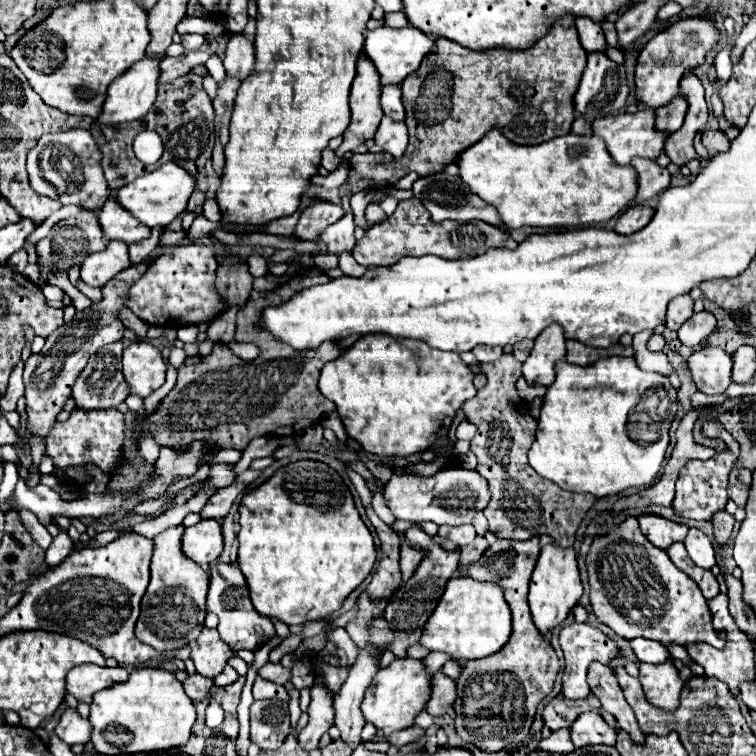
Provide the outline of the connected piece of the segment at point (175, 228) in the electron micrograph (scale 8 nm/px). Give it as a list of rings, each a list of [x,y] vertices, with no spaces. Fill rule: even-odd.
[[[176,216],[160,234],[160,246],[180,246],[186,238],[186,232],[182,230],[182,216]]]

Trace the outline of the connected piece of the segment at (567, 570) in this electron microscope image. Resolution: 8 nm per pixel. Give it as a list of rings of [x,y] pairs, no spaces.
[[[546,544],[540,550],[536,568],[532,572],[530,592],[528,592],[530,612],[532,612],[536,628],[542,634],[548,634],[552,628],[556,628],[568,616],[570,608],[574,604],[578,604],[580,596],[582,596],[582,580],[580,580],[574,548],[558,548],[556,544]]]

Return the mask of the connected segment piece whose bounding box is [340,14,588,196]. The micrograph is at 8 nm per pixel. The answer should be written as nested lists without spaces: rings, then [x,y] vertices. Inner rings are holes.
[[[564,14],[554,20],[548,32],[526,50],[490,48],[476,52],[446,38],[438,38],[434,46],[436,52],[430,52],[430,56],[422,60],[418,72],[410,74],[400,84],[410,140],[396,166],[406,172],[394,172],[394,156],[386,152],[374,154],[376,160],[364,168],[362,152],[358,152],[348,162],[350,176],[340,190],[340,196],[346,190],[380,190],[384,184],[396,184],[408,172],[418,172],[418,176],[440,172],[492,128],[502,128],[504,136],[516,144],[540,144],[570,132],[576,118],[574,92],[582,80],[588,56],[578,40],[574,14]],[[434,68],[442,68],[442,72],[450,76],[450,98],[442,98],[440,102],[444,106],[440,108],[436,100],[424,98],[426,76],[430,76]]]

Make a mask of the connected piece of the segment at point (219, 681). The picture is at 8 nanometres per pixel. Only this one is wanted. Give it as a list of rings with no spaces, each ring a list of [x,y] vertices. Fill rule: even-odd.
[[[226,666],[226,668],[220,672],[220,676],[214,678],[214,684],[216,684],[216,686],[228,686],[228,684],[234,684],[236,680],[238,680],[236,670],[230,668],[230,666]]]

